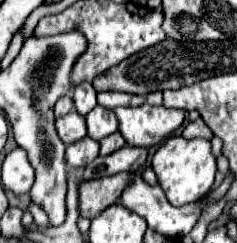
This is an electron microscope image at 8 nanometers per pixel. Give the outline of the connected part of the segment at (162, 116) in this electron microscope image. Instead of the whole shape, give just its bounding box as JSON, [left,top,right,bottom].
[115,103,185,147]

